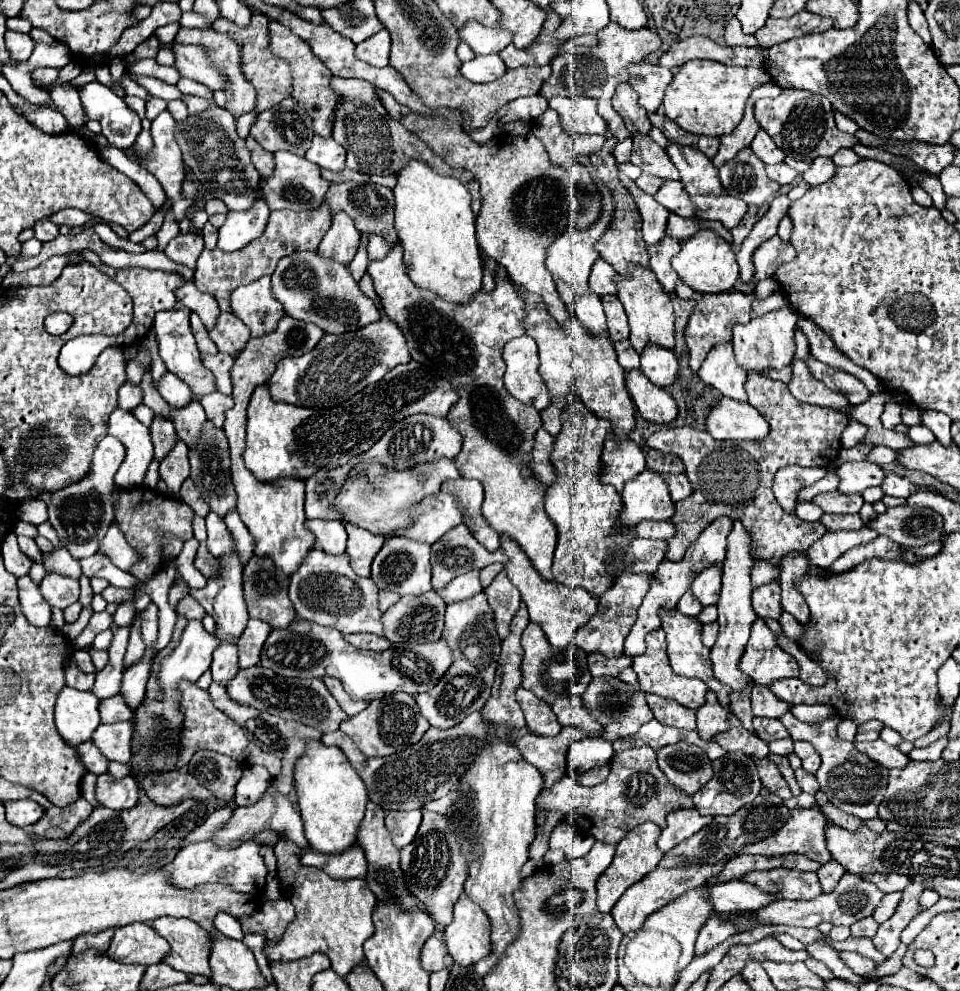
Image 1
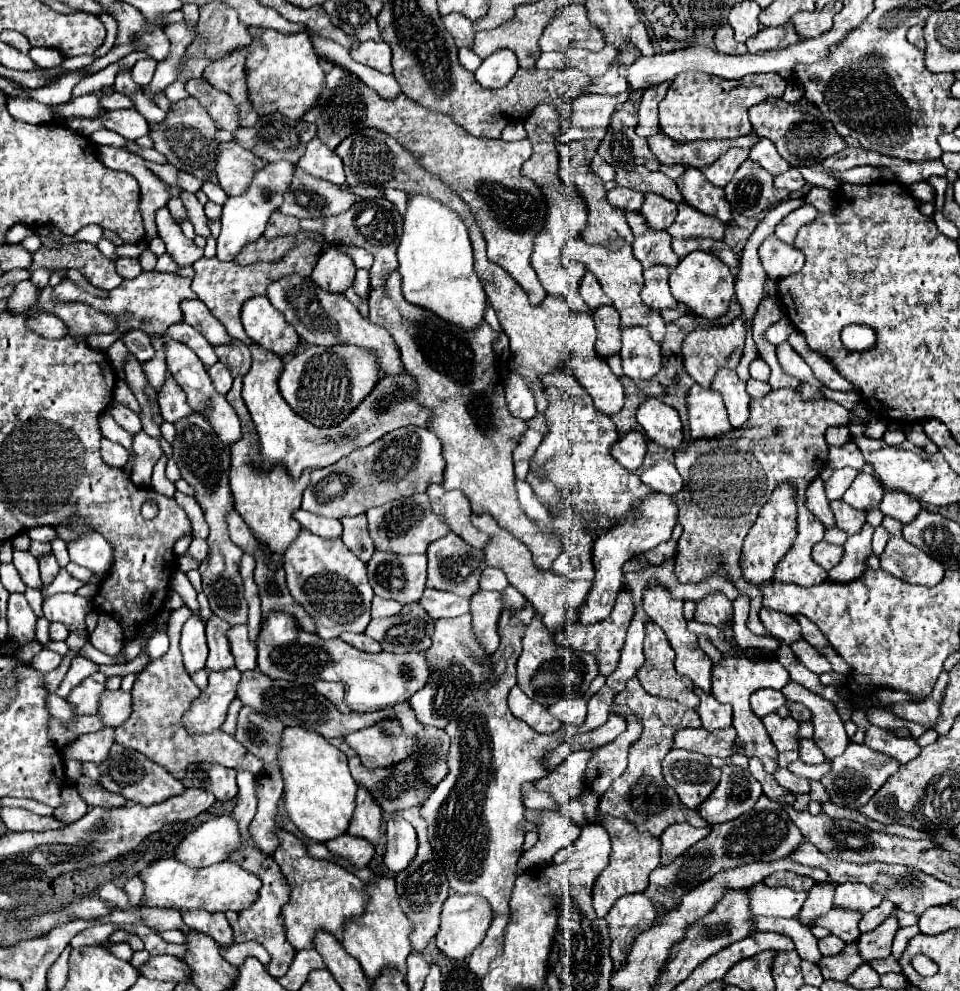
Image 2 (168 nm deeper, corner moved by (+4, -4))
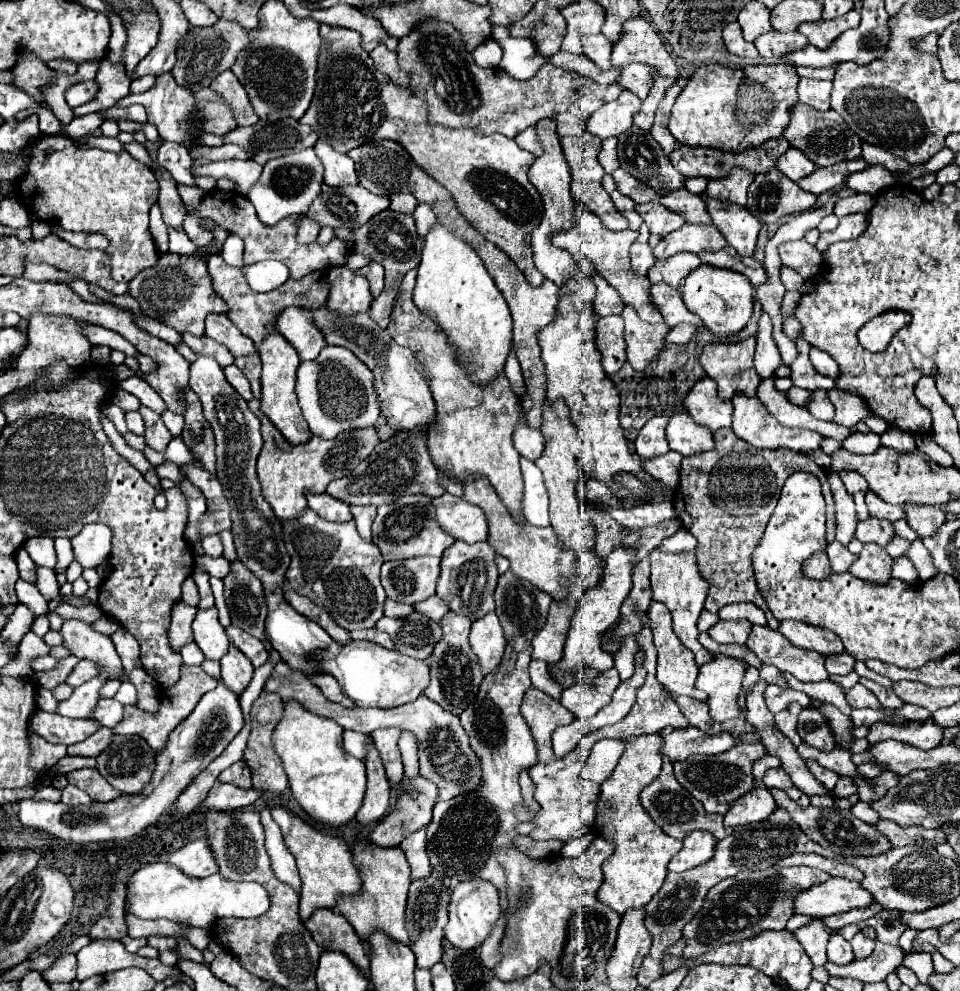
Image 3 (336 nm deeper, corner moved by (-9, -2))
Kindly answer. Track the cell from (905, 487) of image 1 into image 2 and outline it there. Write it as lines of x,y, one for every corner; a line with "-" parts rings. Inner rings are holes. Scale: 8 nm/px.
887,490
887,492
883,494
883,498
881,498
879,510
881,510
885,516
897,518
897,520
901,520
903,524
907,524
907,522
911,522
911,520
919,514
921,506
919,506
919,502
917,502
913,496
909,496
907,492

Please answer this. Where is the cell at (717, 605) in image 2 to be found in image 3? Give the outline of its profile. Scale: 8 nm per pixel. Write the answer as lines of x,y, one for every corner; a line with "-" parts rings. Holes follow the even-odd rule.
720,620
708,630
708,634
720,644
746,644
750,632
752,624
748,620

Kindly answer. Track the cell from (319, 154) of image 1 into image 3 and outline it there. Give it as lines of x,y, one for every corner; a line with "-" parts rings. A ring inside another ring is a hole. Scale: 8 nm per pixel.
324,142
316,144
318,158
324,164
324,184
328,186
346,186
346,184
358,184
354,162
346,156
336,152

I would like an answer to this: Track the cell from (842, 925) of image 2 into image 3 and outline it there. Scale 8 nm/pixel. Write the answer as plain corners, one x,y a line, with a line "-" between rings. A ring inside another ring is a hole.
858,932
858,934
850,940
850,944
852,944
854,956
856,956
858,960
860,960
860,958
866,958
866,956
870,956
870,954
874,952
874,940
866,938
862,932

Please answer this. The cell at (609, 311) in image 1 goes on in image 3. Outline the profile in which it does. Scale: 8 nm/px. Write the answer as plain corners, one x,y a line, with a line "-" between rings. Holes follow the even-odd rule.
606,316
596,322
596,350
602,356
602,368
614,376
626,362
626,342
620,316

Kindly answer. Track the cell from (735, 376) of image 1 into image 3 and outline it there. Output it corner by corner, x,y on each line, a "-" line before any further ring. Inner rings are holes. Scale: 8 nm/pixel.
734,396
732,400
734,404
734,414
732,414
732,430
738,438
742,438
744,442
752,444
754,448
788,448
794,452
810,452
820,448
822,436
818,432
812,430
800,430
800,428
786,428
782,424
778,424
778,420
774,420
774,416
770,416
770,412
766,410
766,406
760,402
758,396
748,398
748,396

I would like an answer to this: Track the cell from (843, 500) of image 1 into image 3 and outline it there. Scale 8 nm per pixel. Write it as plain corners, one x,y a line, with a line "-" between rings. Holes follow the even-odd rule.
868,518
864,522
858,522
856,528
856,538
862,544
876,542
876,546
886,548
894,536
894,526
888,520
878,520
878,518

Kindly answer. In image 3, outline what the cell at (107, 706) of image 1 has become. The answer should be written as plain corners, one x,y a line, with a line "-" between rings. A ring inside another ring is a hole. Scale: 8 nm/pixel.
40,709
35,712
29,722
30,731
52,744
66,744
66,746
78,744
100,728
100,724
88,718
74,720
74,718
64,718
64,716
58,716
58,713
48,713

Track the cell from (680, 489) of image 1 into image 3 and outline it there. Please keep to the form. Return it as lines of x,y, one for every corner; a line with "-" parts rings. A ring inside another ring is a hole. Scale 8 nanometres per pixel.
668,452
664,456
656,456
652,460
642,462
642,470
650,474
654,480
676,488
678,486
678,476
680,476
680,462
682,454
678,452

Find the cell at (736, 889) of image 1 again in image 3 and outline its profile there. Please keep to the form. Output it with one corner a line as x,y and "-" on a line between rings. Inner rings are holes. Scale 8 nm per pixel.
830,878
826,884
808,888
796,900
796,914
808,916
832,916
848,912
852,908
866,908
874,904
874,896
862,888
860,882
846,878

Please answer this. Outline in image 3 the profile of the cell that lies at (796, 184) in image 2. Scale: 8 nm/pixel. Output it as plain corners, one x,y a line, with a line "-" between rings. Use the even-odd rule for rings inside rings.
846,160
842,164
834,164
830,168
820,168
814,172
814,176
806,176
806,180
800,180
798,186
806,192
812,192
816,196
828,192
828,190
840,190
846,184
846,178
854,172
860,172
866,168
866,160

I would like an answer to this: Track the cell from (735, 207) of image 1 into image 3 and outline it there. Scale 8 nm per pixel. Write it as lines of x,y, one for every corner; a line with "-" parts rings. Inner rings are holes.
684,224
676,232
670,232
666,240
662,240
654,248
654,258
668,260
670,256
678,252
716,252
726,246
726,240
722,240
722,234
714,224
708,224
708,228
702,228
702,224

